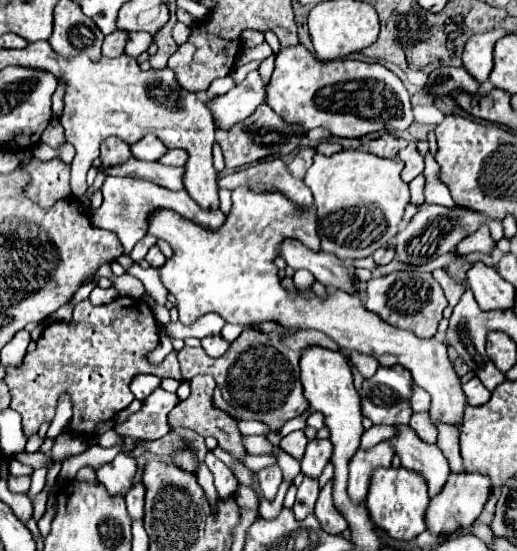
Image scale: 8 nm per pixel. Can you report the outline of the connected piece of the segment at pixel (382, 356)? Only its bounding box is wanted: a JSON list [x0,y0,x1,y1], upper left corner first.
[148,187,466,429]

